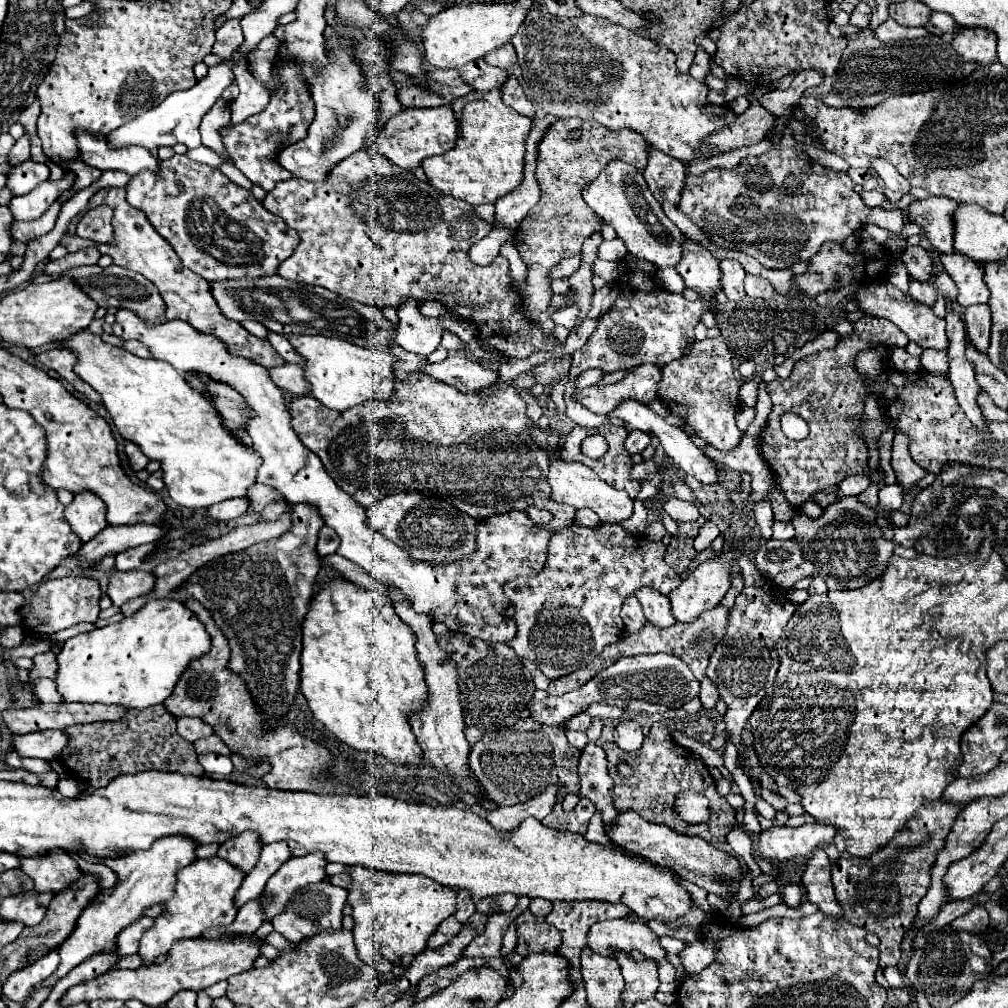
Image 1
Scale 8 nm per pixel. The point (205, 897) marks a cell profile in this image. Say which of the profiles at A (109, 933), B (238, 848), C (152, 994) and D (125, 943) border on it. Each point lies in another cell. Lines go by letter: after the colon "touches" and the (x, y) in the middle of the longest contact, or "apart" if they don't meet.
A: touches (175, 879)
B: touches (231, 863)
C: touches (180, 939)
D: touches (143, 934)

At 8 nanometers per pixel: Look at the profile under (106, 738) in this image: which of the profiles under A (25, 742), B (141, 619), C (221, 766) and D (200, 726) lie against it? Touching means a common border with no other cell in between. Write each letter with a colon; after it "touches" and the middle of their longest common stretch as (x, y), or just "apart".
A: touches (65, 744)
B: touches (145, 708)
C: touches (199, 763)
D: touches (180, 735)

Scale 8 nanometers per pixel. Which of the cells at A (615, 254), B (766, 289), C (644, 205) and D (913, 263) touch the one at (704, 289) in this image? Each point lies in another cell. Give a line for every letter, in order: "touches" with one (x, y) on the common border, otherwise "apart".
A: apart
B: apart
C: touches (683, 252)
D: apart

